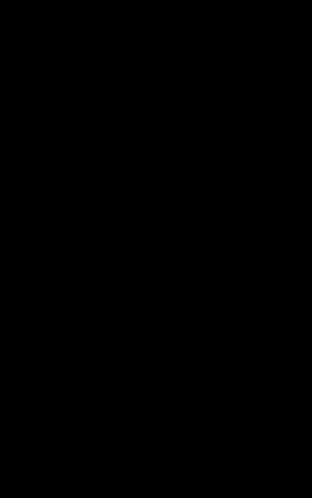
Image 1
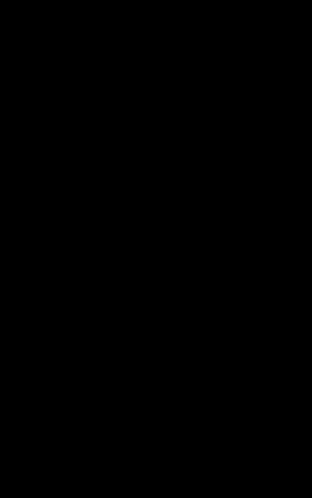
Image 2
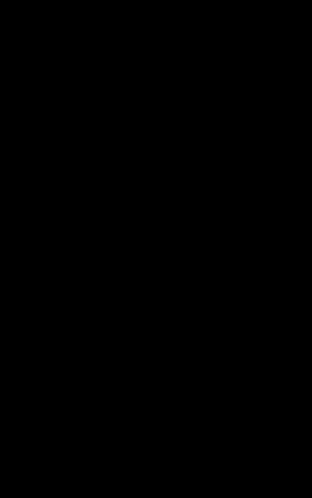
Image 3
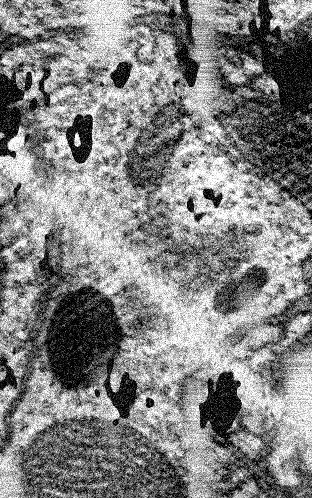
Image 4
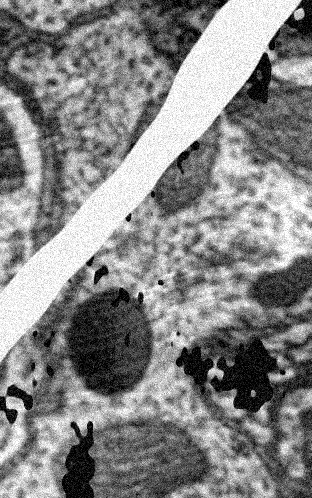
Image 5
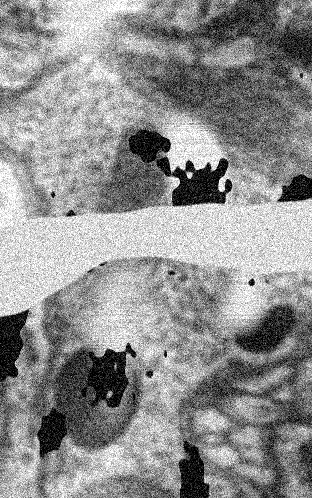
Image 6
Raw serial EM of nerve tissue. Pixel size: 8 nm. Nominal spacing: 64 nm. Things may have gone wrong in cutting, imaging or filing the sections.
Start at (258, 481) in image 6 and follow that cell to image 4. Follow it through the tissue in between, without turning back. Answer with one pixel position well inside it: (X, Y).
(253, 447)

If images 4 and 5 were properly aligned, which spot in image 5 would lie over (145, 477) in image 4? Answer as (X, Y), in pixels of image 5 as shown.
(192, 465)

